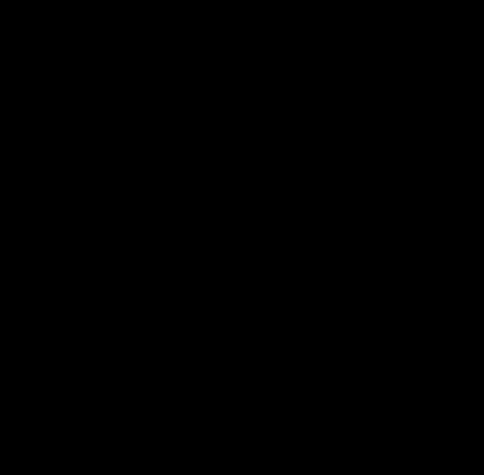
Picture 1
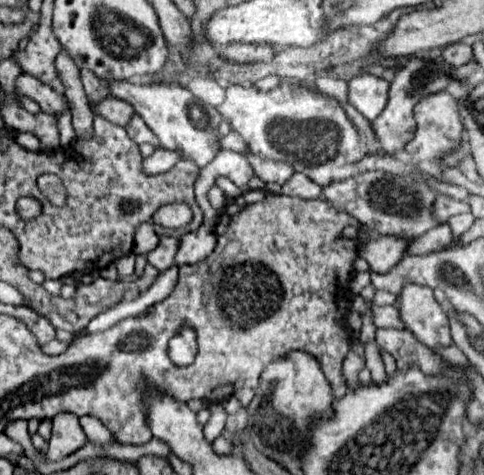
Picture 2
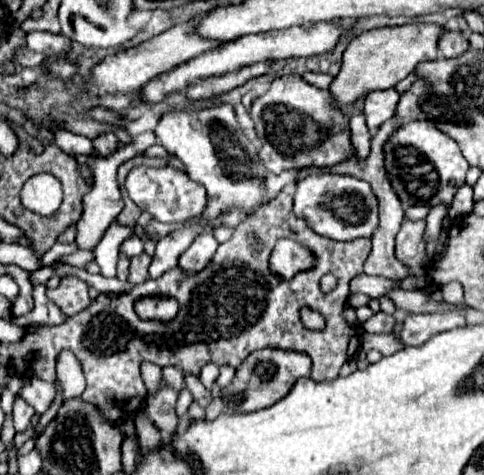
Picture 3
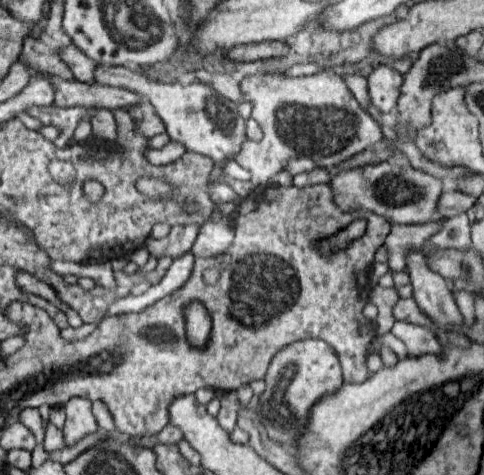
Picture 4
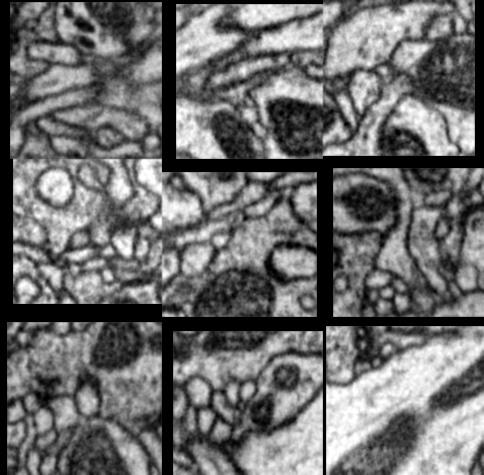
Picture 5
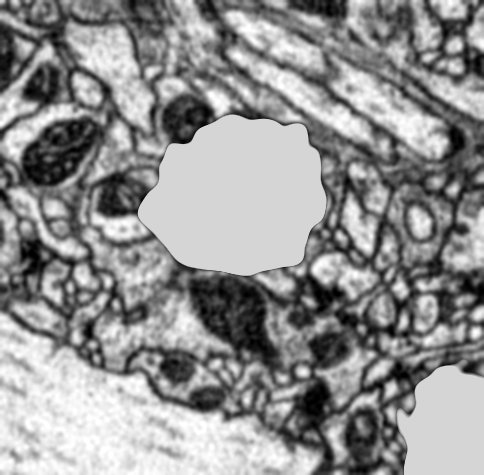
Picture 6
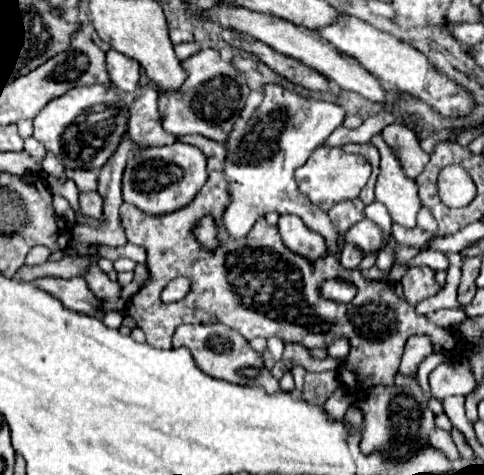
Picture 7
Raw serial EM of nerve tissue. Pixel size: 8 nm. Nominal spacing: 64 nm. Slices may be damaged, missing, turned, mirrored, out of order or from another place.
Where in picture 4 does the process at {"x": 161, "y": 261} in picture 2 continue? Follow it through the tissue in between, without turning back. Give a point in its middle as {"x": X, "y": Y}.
{"x": 180, "y": 241}

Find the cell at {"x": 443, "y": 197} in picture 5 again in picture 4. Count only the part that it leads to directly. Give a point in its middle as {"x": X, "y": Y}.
{"x": 475, "y": 184}

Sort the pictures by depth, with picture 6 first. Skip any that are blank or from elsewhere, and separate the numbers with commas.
6, 7, 3, 5, 4, 2

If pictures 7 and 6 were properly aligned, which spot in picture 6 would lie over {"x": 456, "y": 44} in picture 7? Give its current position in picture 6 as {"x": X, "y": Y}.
{"x": 423, "y": 77}

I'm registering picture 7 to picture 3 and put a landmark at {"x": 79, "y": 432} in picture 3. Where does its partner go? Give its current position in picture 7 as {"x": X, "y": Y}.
{"x": 400, "y": 420}

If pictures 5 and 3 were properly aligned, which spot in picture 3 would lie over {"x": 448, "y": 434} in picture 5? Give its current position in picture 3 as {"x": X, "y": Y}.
{"x": 430, "y": 444}

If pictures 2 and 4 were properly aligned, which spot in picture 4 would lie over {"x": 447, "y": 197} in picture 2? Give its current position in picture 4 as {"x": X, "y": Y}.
{"x": 461, "y": 190}

